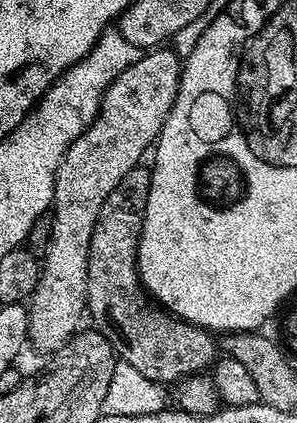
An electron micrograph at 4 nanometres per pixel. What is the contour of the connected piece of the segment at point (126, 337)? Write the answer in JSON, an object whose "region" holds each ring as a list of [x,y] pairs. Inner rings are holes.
{"region":[[[143,164],[134,166],[128,174],[121,176],[121,184],[117,184],[117,188],[109,192],[109,200],[105,200],[105,204],[99,209],[99,219],[93,228],[93,236],[89,240],[87,249],[86,313],[96,322],[92,323],[101,328],[101,333],[110,340],[118,361],[131,364],[149,380],[162,384],[176,384],[191,374],[204,373],[216,361],[217,342],[216,339],[215,342],[211,339],[214,337],[203,327],[193,326],[189,322],[184,322],[182,318],[168,314],[162,308],[156,308],[145,297],[143,283],[139,281],[137,256],[139,238],[143,235],[143,217],[149,200],[150,187],[150,169]]]}

